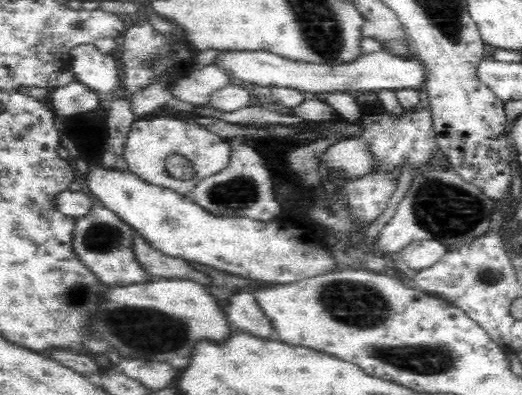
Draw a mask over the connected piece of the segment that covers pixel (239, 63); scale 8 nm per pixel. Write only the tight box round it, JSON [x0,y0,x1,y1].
[213,49,428,96]

